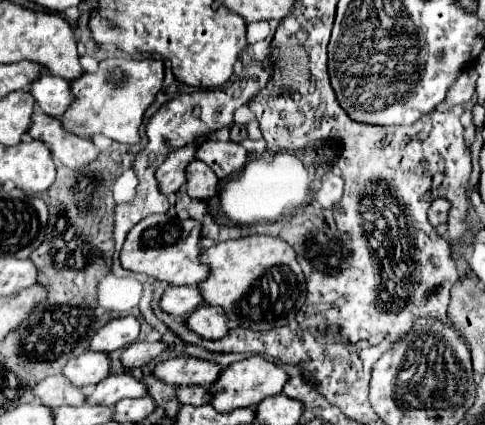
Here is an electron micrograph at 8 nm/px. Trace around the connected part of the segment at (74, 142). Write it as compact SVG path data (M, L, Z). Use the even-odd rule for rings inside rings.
M40 109L34 111L28 135L32 135L32 139L44 141L50 147L54 159L70 169L80 169L92 163L100 153L98 147L92 143L92 139L82 139L66 131L56 117L50 117Z

